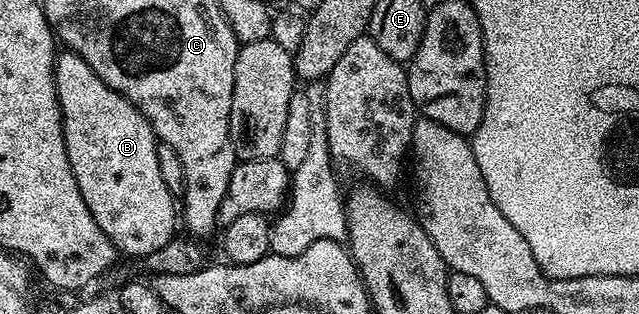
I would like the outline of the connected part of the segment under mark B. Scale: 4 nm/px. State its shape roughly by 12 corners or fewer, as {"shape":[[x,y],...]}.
{"shape":[[73,51],[53,65],[99,229],[144,257],[179,227],[153,126]]}

